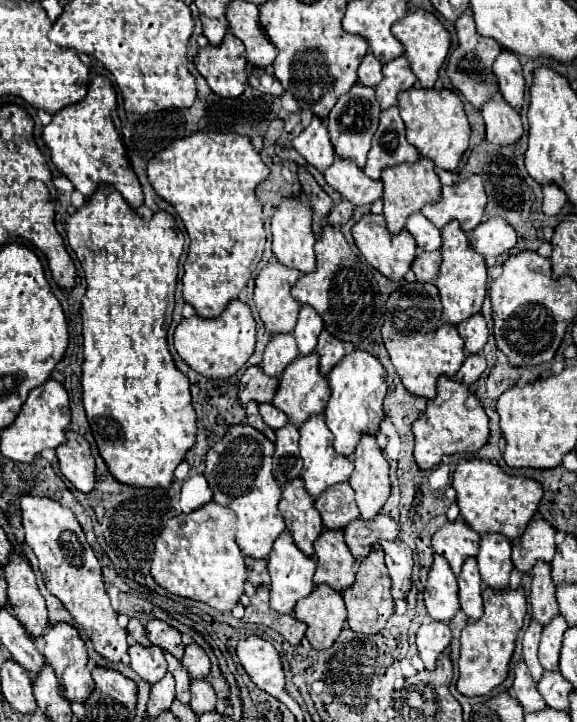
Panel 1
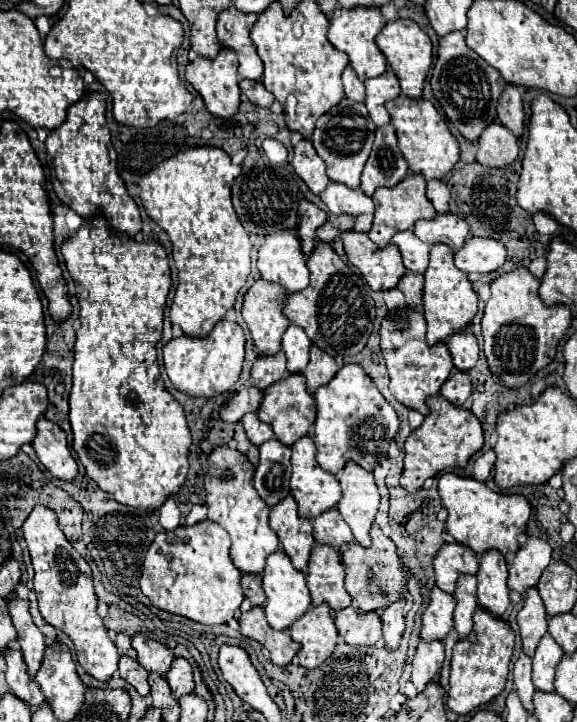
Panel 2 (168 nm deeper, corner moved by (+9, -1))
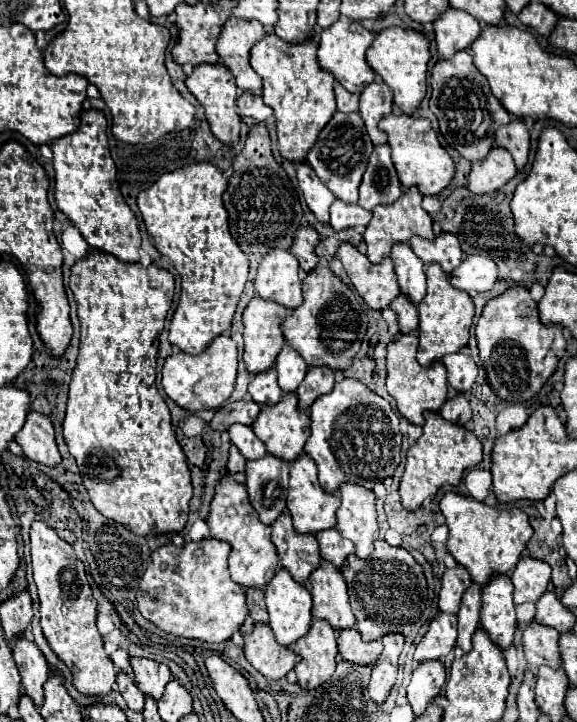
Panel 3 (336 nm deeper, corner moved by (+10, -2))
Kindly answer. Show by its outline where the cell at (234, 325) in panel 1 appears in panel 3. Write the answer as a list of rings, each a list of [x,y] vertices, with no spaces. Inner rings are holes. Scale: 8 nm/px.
[[[221,333],[211,341],[211,345],[199,353],[199,355],[189,355],[183,351],[177,351],[165,359],[163,365],[163,379],[161,385],[165,393],[183,409],[189,411],[199,411],[199,409],[215,409],[221,407],[223,401],[227,401],[233,393],[235,379],[237,379],[237,345],[235,341]]]

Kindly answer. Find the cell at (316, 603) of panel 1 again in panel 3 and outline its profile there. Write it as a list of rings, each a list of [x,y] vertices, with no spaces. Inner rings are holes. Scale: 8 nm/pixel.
[[[313,619],[307,635],[295,641],[293,651],[301,657],[295,665],[297,683],[303,689],[315,689],[323,685],[335,671],[337,641],[335,629],[325,619]]]

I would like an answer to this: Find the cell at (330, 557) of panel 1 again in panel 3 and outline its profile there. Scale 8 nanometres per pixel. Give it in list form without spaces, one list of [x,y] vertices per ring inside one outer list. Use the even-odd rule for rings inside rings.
[[[323,561],[311,573],[305,587],[313,597],[313,617],[329,621],[333,629],[345,629],[355,625],[355,615],[349,607],[347,585],[339,567]]]

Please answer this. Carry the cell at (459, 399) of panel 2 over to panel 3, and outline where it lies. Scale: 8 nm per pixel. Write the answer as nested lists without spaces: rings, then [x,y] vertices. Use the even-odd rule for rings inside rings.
[[[455,393],[453,397],[449,397],[445,401],[445,405],[441,407],[439,411],[445,419],[453,421],[453,423],[459,423],[459,425],[465,425],[469,419],[471,419],[471,403],[467,399],[465,393]]]

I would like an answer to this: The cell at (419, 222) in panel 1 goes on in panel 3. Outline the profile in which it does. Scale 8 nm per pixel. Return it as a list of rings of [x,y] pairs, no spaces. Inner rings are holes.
[[[395,243],[391,259],[395,263],[401,293],[407,293],[413,303],[419,303],[425,295],[425,263],[413,253],[409,243]]]

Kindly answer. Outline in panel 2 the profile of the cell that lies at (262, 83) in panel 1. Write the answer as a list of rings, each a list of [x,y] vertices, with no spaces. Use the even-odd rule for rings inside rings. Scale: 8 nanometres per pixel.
[[[240,80],[240,90],[248,102],[260,108],[270,108],[274,102],[274,96],[264,88],[260,80]]]

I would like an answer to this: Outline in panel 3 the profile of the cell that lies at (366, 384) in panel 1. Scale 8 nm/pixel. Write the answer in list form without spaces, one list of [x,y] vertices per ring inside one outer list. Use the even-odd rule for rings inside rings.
[[[357,379],[337,381],[333,391],[321,395],[309,409],[311,437],[305,443],[305,453],[311,455],[319,469],[319,483],[325,491],[335,491],[341,483],[357,483],[371,489],[377,481],[391,477],[401,463],[401,431],[399,417],[393,413],[389,401],[373,393],[367,385]]]

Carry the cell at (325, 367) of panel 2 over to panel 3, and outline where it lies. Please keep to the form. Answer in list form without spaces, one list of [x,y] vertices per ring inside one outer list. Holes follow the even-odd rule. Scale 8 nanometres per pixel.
[[[309,367],[303,383],[297,389],[299,407],[309,409],[311,403],[319,395],[333,389],[333,383],[335,383],[335,375],[333,375],[333,371],[329,371],[329,367]]]

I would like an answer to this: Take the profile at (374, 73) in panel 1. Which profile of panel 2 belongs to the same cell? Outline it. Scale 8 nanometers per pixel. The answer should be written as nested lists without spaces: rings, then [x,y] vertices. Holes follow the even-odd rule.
[[[350,66],[342,72],[342,86],[344,86],[344,94],[348,100],[364,102],[364,82],[358,80],[358,76],[354,74]]]

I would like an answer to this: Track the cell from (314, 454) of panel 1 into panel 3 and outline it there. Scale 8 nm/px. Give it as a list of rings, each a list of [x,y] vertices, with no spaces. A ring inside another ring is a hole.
[[[301,453],[293,463],[291,463],[291,479],[289,479],[289,495],[287,495],[287,509],[293,517],[293,527],[299,533],[317,533],[323,529],[335,527],[335,511],[339,507],[337,495],[331,495],[323,491],[323,487],[317,481],[317,465],[307,453]]]

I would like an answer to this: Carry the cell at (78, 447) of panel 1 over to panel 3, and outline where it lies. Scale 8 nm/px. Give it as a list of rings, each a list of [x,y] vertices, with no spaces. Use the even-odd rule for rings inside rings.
[[[29,411],[25,427],[17,433],[15,441],[21,445],[25,457],[29,457],[35,463],[57,467],[63,461],[55,443],[53,423],[37,411]]]

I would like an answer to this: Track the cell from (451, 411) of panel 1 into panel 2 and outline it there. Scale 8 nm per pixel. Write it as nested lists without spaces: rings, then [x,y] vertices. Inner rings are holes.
[[[442,396],[428,398],[430,414],[424,418],[422,426],[416,428],[406,440],[406,456],[404,456],[404,472],[400,478],[400,486],[414,494],[424,486],[428,478],[438,476],[446,468],[464,468],[468,460],[482,448],[482,426],[478,418],[466,408],[456,408],[446,402]]]

